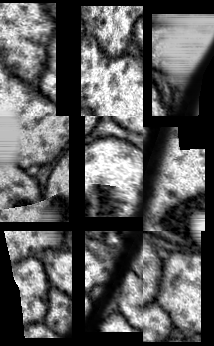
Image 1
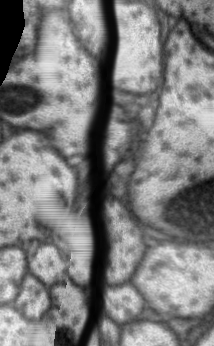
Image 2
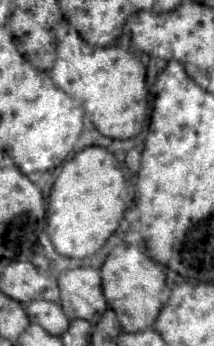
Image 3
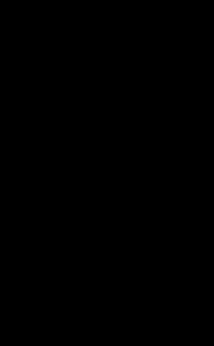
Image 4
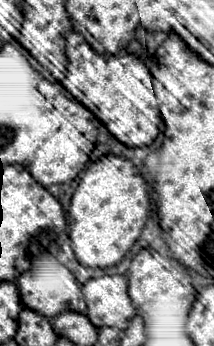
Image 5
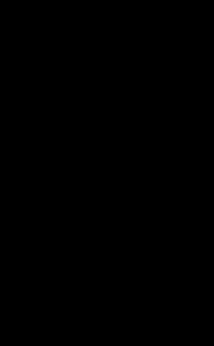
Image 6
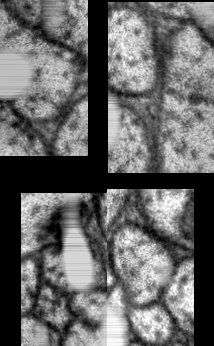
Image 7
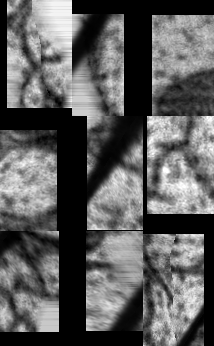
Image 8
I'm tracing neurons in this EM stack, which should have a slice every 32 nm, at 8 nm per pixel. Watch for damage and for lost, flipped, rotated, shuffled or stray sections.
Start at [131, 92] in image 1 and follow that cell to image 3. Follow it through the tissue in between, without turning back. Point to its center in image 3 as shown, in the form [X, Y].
[110, 82]

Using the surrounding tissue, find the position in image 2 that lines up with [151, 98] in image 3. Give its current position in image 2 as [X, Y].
[163, 55]

